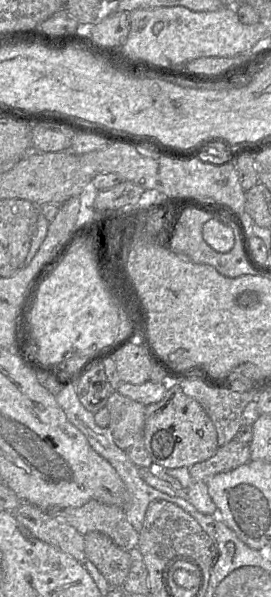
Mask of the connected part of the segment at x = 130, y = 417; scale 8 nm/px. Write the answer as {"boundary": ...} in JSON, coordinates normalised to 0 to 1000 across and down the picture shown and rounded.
{"boundary":[[[421,655],[387,682],[406,693],[395,717],[421,742],[513,784],[550,784],[565,774],[531,744],[539,680]]]}

